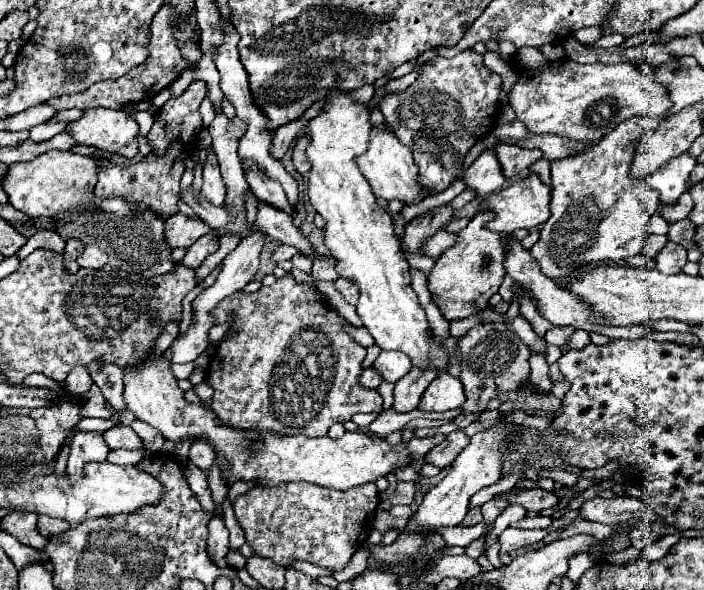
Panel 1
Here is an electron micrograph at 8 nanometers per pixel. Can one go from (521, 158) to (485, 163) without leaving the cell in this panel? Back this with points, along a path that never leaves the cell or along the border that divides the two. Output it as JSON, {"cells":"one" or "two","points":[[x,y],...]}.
{"cells":"two","points":[[495,148],[496,158],[499,160],[500,166],[502,167],[503,173],[505,174],[506,178]]}

